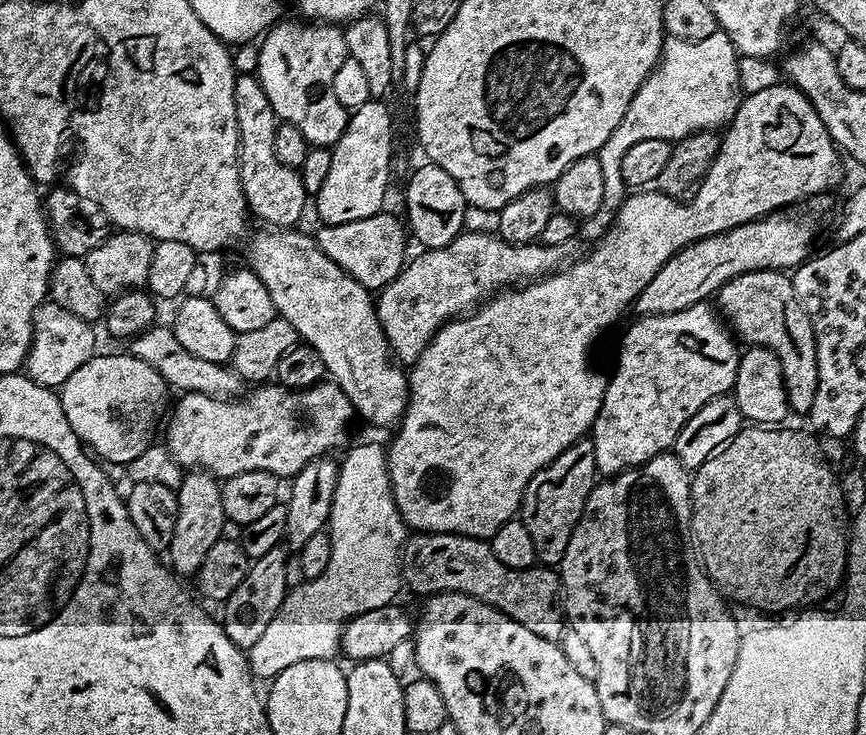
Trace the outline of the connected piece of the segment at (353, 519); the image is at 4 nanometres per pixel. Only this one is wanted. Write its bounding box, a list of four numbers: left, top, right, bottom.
[247,444,406,681]

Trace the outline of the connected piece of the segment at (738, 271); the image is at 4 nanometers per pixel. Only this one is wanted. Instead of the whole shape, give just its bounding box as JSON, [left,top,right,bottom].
[634,214,812,316]

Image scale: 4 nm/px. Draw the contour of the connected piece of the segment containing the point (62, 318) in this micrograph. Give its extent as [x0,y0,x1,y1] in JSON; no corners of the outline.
[26,302,97,390]

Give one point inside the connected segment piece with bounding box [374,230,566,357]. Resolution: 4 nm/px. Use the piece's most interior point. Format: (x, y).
(446, 282)

